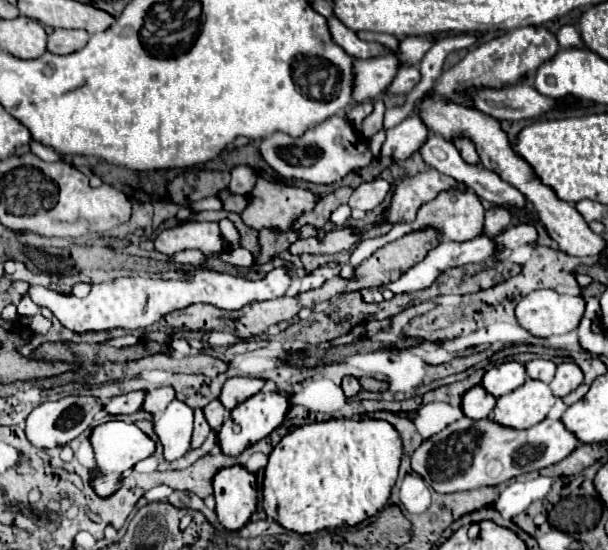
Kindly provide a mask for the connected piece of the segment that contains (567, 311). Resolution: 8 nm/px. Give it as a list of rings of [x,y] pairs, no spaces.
[[[538,290],[520,300],[516,318],[532,336],[548,338],[576,330],[584,316],[584,306],[582,296],[560,296],[558,292]]]

